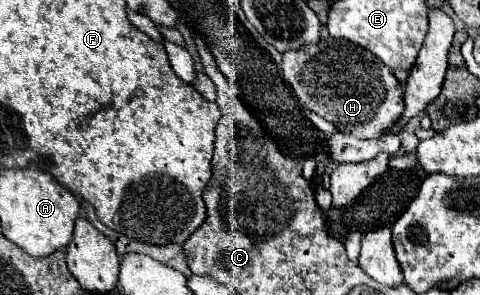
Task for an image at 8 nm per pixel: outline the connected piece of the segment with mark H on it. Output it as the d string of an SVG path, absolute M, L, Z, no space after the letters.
M321 34L321 40L315 46L305 46L305 50L287 50L281 68L283 78L291 84L301 104L335 124L345 134L357 134L357 138L381 138L403 114L403 86L397 82L393 72L369 50L359 48L349 40Z

